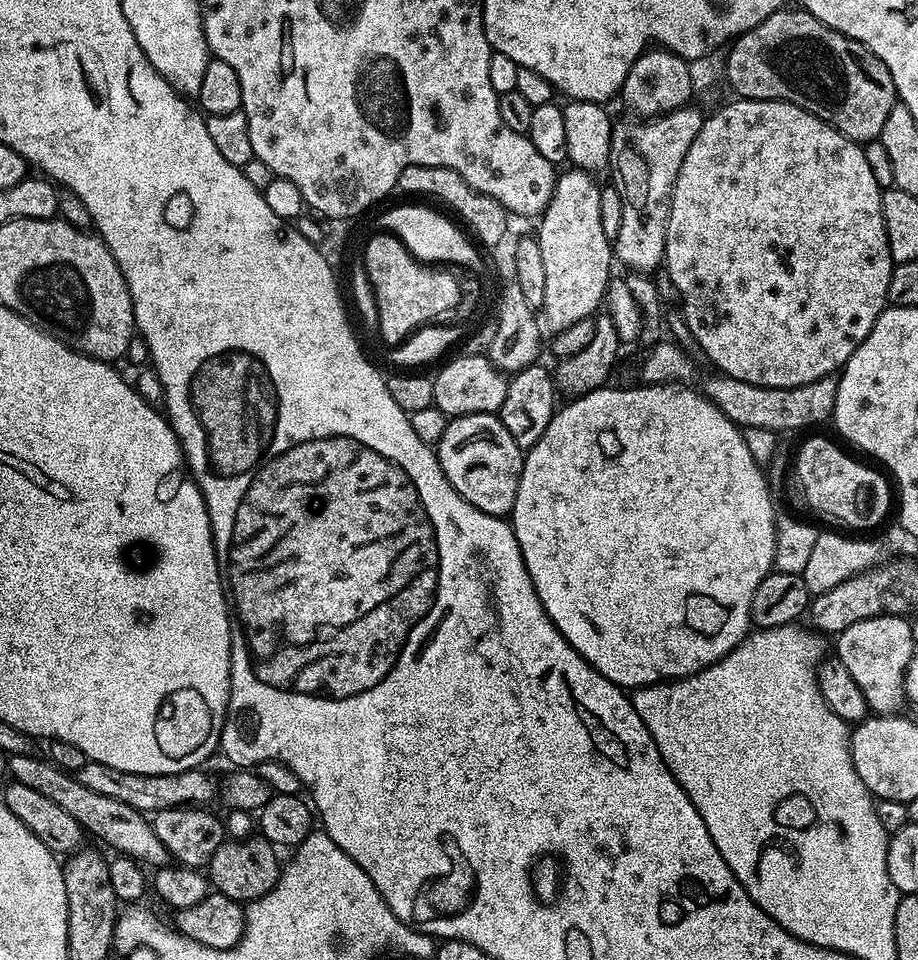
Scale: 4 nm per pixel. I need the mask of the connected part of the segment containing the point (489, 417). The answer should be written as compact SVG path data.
M483 412L449 419L446 434L442 434L438 445L438 455L449 482L475 508L501 518L511 513L525 453L499 415Z

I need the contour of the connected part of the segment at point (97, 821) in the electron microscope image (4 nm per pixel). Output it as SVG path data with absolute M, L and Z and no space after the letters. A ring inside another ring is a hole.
M31 755L13 756L9 759L8 772L13 781L38 790L38 794L46 794L50 802L62 806L62 810L66 810L70 818L80 823L81 829L88 831L89 828L102 843L112 843L117 853L131 856L133 860L143 862L145 865L164 866L169 863L170 853L158 838L156 831L152 829L152 821L145 813L121 800L109 802L106 794L98 794L82 786L75 775L67 776L62 769L55 768L44 760L32 759Z

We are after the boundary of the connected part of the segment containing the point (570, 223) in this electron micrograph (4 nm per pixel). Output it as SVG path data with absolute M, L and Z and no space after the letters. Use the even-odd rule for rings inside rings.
M583 170L571 171L559 173L548 211L538 220L538 239L546 273L542 320L552 334L574 326L574 322L589 319L603 305L608 279L614 272L614 248L602 230L600 217L601 185L595 184L592 181L595 179Z

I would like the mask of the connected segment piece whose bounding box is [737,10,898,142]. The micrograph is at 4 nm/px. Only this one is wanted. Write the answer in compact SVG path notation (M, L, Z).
M781 10L770 14L763 22L754 28L754 34L749 32L742 36L739 48L746 48L750 42L758 42L758 50L768 58L768 90L762 90L762 100L785 100L798 107L806 109L810 114L822 118L826 123L834 125L843 136L857 142L867 142L877 139L890 115L890 110L898 103L896 87L890 78L890 70L872 53L867 44L858 42L830 26L826 26L818 18L803 10L788 12Z

